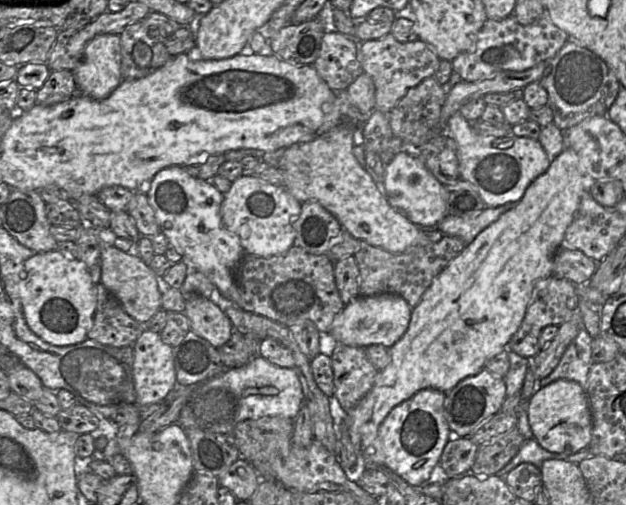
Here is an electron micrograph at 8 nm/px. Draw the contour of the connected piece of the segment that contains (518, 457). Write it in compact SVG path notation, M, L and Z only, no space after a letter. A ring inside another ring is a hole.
M535 438L524 439L518 453L495 475L503 477L507 475L514 467L520 463L532 463L537 467L541 467L542 463L547 459L562 459L573 463L580 463L583 459L592 456L590 452L578 454L562 454L549 452L536 441Z

